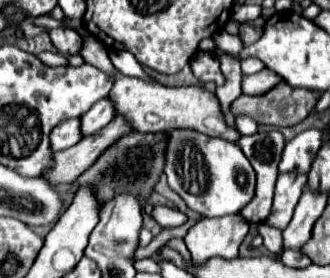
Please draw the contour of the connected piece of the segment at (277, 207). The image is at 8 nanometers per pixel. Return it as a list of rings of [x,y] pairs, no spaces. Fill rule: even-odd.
[[[293,172],[291,174],[281,174],[277,178],[271,214],[267,216],[267,220],[263,224],[279,228],[279,230],[285,230],[289,220],[291,220],[291,216],[293,216],[297,200],[303,194],[305,182],[307,182],[305,174],[293,174]]]

